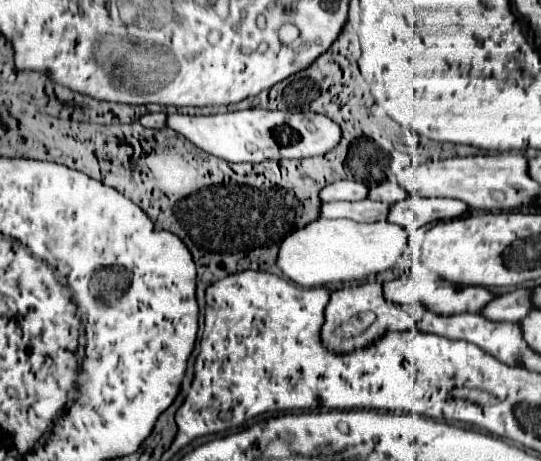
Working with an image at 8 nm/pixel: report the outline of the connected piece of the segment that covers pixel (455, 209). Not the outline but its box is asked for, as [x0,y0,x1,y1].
[385,196,467,230]

